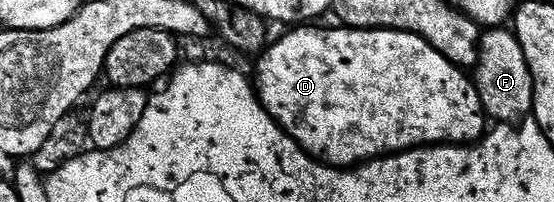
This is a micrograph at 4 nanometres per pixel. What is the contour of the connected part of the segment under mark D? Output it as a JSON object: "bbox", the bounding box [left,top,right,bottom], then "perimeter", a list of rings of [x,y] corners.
{"bbox":[257,25,489,169],"perimeter":[[[299,25],[288,35],[283,35],[279,40],[272,42],[262,52],[259,63],[259,83],[257,79],[257,94],[263,102],[263,107],[272,117],[275,124],[284,131],[301,150],[307,152],[312,159],[317,159],[328,167],[350,169],[360,163],[369,163],[372,159],[397,155],[400,151],[414,151],[417,147],[432,145],[471,145],[483,138],[489,127],[487,114],[483,111],[481,97],[477,93],[472,76],[462,67],[454,67],[452,63],[433,45],[429,45],[420,35],[408,31],[365,31],[358,27],[334,25],[335,27],[315,27],[319,25]]]}

